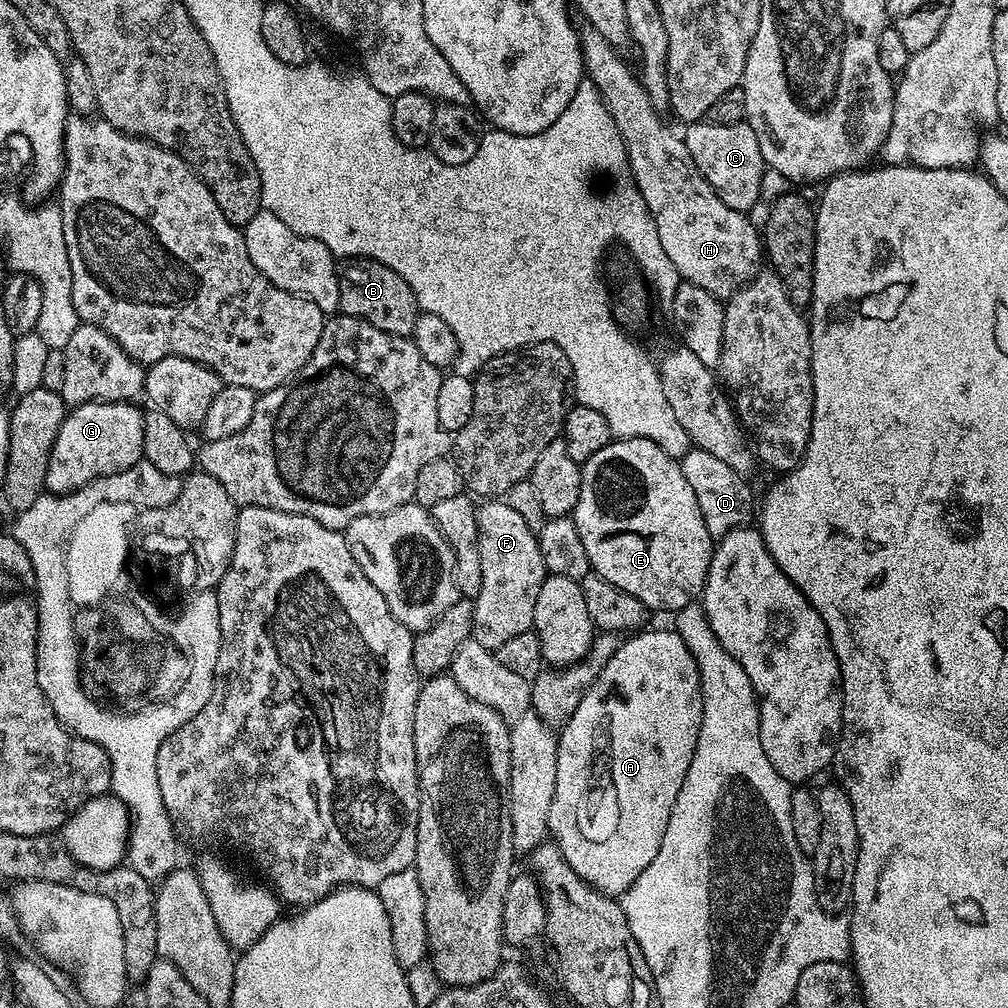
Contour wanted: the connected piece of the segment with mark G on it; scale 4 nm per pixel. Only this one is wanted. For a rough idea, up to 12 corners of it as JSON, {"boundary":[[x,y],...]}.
{"boundary":[[132,402],[65,415],[45,489],[76,492],[143,457]]}

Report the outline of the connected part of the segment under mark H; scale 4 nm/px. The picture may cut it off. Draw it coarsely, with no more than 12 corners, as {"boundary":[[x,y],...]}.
{"boundary":[[591,28],[584,70],[626,146],[666,258],[721,298],[762,268],[727,206]]}

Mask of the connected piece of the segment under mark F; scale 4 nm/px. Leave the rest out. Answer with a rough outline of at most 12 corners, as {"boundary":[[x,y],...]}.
{"boundary":[[500,498],[479,505],[482,590],[471,639],[533,631],[549,573],[537,533]]}

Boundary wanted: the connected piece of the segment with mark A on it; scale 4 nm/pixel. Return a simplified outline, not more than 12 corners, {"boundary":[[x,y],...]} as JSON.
{"boundary":[[675,630],[629,635],[559,729],[551,839],[623,897],[704,717]]}

